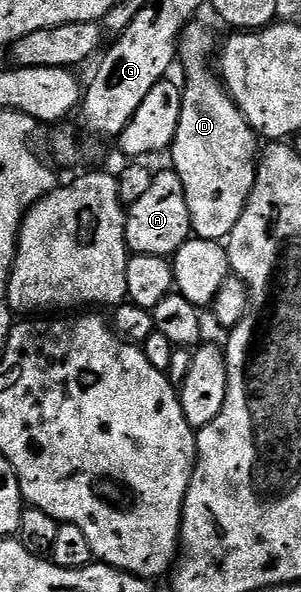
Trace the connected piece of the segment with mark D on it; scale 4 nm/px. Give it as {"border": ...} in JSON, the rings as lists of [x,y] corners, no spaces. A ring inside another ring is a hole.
{"border":[[[192,24],[183,31],[177,58],[181,66],[183,62],[187,83],[181,86],[180,123],[169,149],[170,165],[185,188],[194,237],[210,242],[226,239],[233,224],[241,220],[257,169],[257,135],[213,69],[216,54],[215,34],[209,27]]]}

